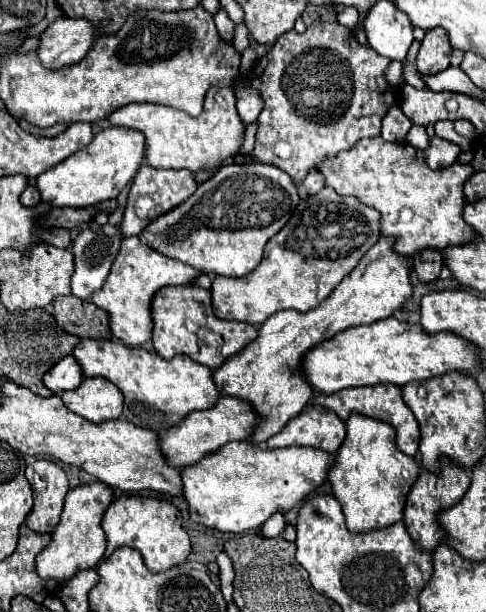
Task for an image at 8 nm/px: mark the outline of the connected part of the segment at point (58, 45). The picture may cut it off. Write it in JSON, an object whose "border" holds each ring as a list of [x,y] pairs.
{"border":[[[61,16],[41,32],[35,54],[45,68],[59,70],[79,62],[91,48],[97,34],[99,30],[95,30],[87,20]]]}

